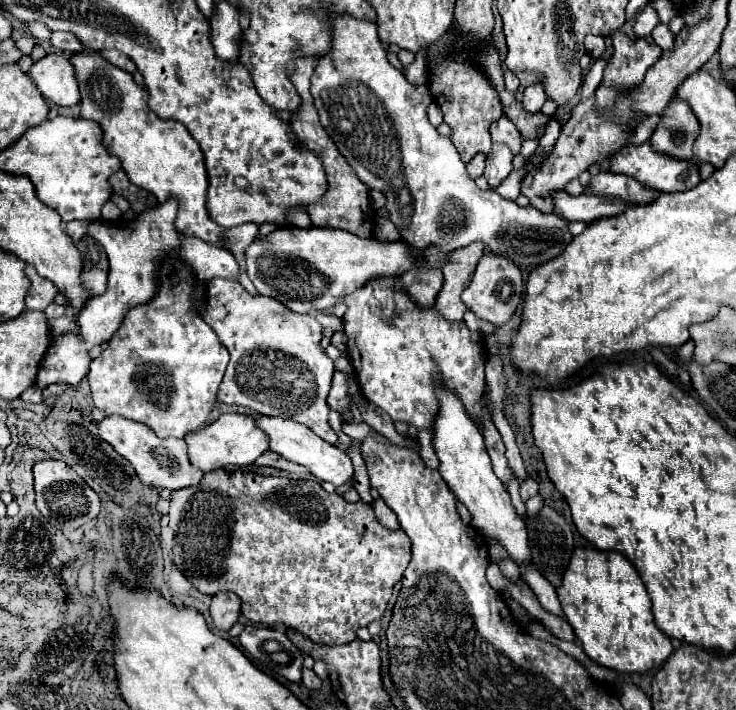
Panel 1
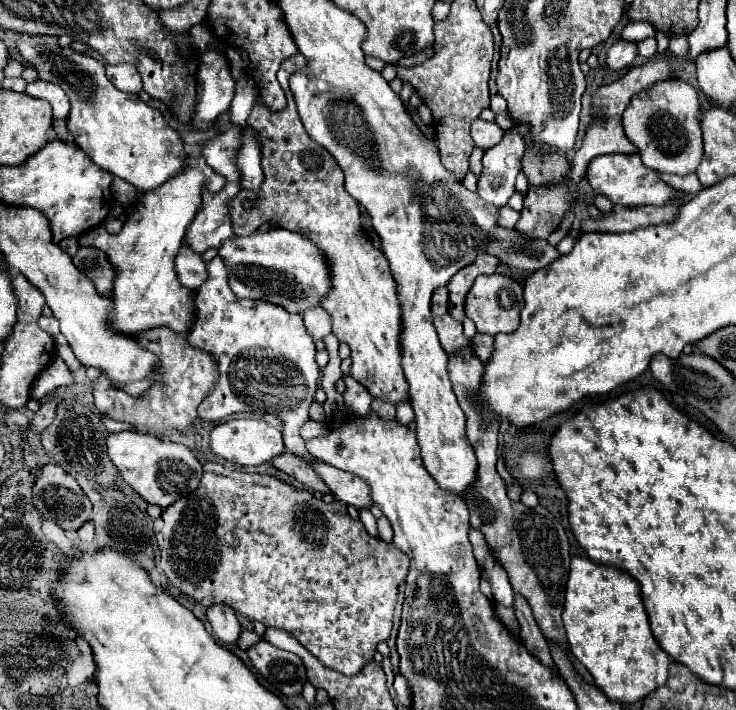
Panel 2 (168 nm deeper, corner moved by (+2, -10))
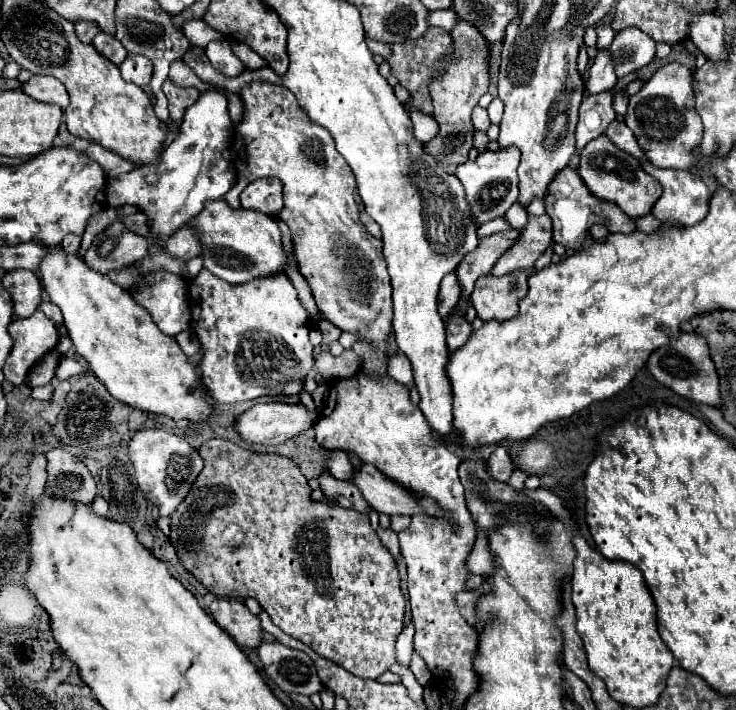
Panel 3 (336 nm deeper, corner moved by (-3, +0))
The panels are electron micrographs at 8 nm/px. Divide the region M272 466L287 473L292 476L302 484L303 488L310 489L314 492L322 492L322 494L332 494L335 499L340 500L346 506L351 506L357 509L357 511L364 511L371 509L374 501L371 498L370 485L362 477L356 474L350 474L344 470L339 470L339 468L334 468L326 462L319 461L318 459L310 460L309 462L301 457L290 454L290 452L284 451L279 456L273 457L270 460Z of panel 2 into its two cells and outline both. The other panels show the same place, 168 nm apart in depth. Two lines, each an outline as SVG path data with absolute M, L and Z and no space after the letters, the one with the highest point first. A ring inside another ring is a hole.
M284 451L281 455L273 457L270 462L275 468L295 478L303 488L310 489L312 492L332 494L327 484L319 477L319 473L315 472L315 469L305 459Z
M318 459L310 460L309 463L327 484L335 499L340 500L348 507L356 508L357 511L372 508L374 501L370 495L370 485L362 477L334 468Z

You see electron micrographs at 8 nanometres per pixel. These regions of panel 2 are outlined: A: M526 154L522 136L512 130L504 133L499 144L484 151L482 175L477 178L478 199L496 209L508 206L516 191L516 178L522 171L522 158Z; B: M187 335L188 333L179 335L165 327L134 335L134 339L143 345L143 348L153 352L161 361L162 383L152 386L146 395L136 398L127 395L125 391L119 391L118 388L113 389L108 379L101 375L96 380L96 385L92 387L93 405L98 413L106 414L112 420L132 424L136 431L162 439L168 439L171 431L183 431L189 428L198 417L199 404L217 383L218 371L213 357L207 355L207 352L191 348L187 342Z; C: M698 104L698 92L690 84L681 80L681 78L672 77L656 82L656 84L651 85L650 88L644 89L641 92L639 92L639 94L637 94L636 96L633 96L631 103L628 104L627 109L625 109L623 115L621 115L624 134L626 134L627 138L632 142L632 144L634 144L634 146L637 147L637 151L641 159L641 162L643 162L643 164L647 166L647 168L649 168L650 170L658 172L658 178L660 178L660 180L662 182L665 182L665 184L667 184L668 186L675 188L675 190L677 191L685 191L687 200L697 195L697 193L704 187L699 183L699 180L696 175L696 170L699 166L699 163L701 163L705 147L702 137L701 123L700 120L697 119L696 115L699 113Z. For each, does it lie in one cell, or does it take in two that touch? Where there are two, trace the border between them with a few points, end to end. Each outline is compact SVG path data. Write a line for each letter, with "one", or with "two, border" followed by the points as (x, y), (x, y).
A: one
B: one
C: two, border (658, 173), (665, 172), (676, 175), (695, 173)

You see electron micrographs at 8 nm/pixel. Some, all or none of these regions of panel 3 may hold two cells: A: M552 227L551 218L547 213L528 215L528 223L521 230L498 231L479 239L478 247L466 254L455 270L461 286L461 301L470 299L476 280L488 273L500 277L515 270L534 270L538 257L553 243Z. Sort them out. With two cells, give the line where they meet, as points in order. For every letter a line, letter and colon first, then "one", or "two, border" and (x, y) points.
A: two, border (519, 230), (517, 238), (493, 264), (491, 272)

